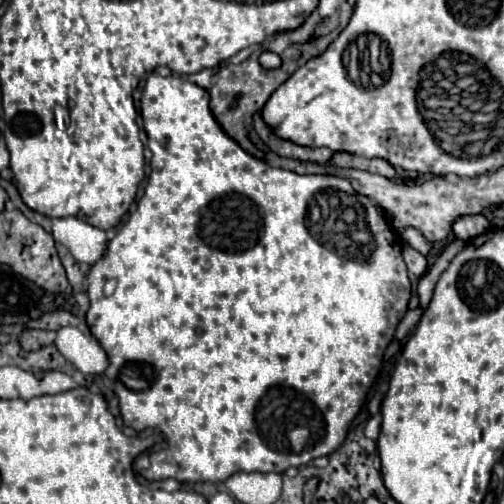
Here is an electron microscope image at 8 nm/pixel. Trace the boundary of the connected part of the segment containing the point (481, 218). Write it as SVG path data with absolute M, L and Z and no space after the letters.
M471 214L471 216L463 216L463 218L455 218L455 222L451 224L451 230L459 240L469 242L469 240L477 238L479 234L487 232L489 226L491 226L491 222L485 214Z

